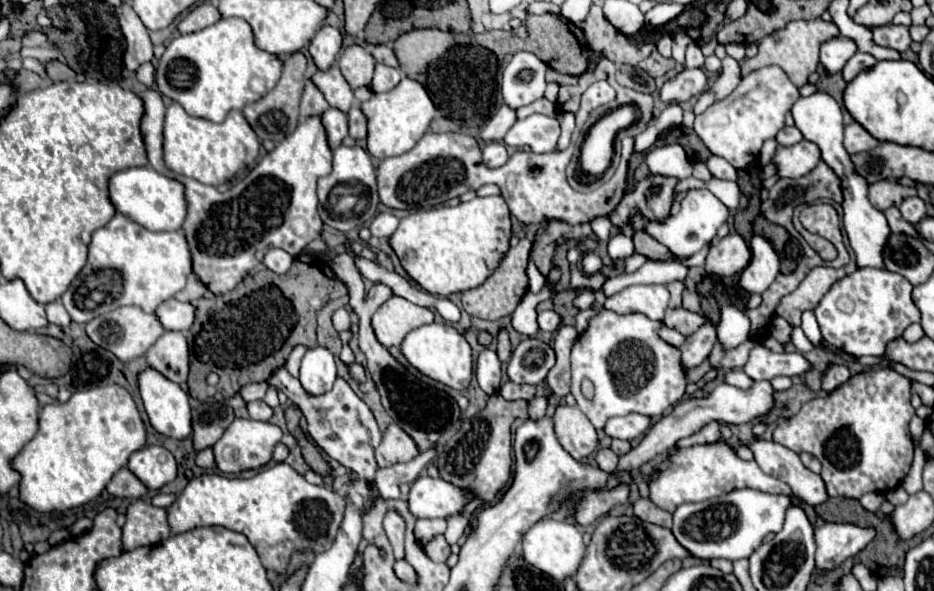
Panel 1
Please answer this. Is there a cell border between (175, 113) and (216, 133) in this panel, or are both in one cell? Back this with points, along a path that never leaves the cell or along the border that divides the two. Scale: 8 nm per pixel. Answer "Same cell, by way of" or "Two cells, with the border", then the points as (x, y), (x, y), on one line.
Same cell, by way of (189, 130), (213, 137)

